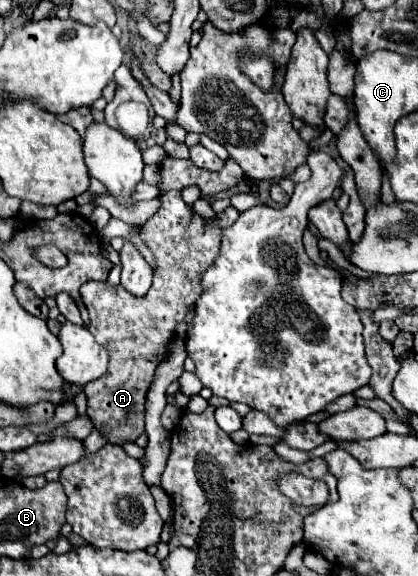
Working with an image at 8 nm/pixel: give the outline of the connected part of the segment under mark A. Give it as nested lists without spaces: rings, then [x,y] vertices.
[[[169,190],[167,194],[161,196],[161,208],[141,226],[141,240],[147,242],[147,246],[153,250],[157,258],[157,270],[153,272],[153,286],[149,288],[147,298],[135,298],[127,294],[127,290],[123,290],[121,286],[109,288],[105,282],[87,282],[81,286],[81,298],[91,318],[87,328],[109,354],[107,372],[101,378],[83,386],[83,392],[87,396],[87,416],[91,418],[95,430],[99,430],[109,444],[123,446],[125,442],[135,442],[145,432],[145,396],[151,386],[155,368],[167,356],[167,344],[171,342],[171,338],[175,338],[175,324],[185,318],[185,314],[201,294],[199,278],[219,252],[219,238],[223,228],[231,226],[237,220],[237,216],[239,216],[237,208],[229,206],[225,212],[217,216],[215,226],[209,226],[183,202],[181,192]]]

